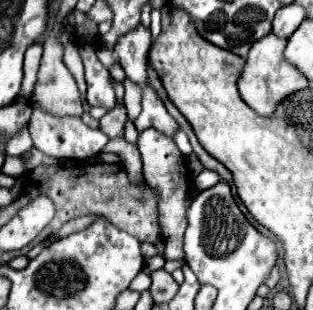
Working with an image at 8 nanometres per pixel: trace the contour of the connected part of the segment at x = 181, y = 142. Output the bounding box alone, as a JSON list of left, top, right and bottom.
[172,129,192,155]

